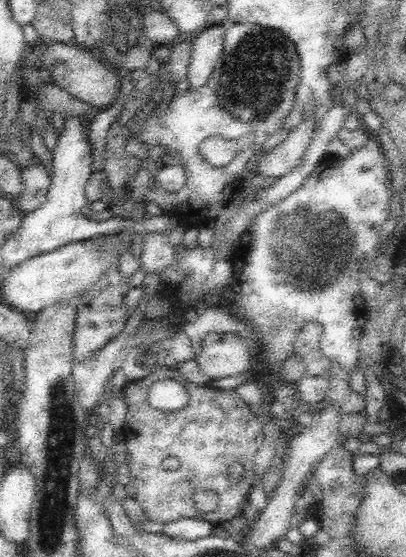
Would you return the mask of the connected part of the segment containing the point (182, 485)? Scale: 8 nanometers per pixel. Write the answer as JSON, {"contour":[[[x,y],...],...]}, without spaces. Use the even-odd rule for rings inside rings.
{"contour":[[[178,365],[161,366],[160,371],[145,379],[128,381],[121,391],[128,405],[120,437],[128,448],[126,462],[132,477],[129,495],[138,501],[146,519],[154,523],[198,518],[218,526],[220,522],[240,514],[243,503],[248,500],[252,491],[254,456],[261,446],[267,426],[233,389],[199,387],[185,380],[178,368]],[[163,378],[183,383],[187,389],[189,401],[183,409],[161,411],[147,407],[148,385]],[[166,457],[176,457],[179,468],[172,471],[163,469],[162,461]],[[204,490],[218,495],[213,511],[202,512],[194,504],[193,495]]]}

